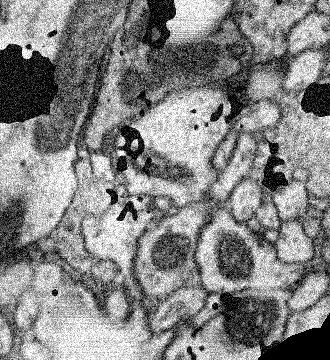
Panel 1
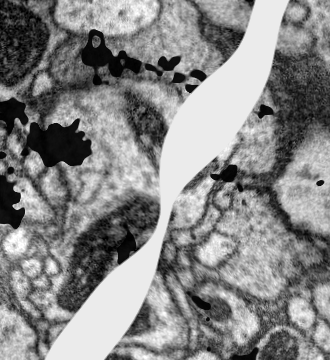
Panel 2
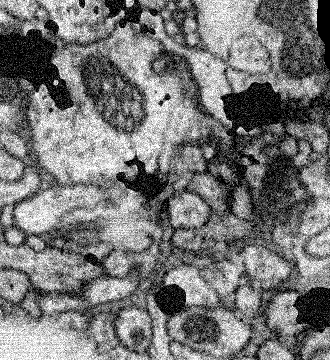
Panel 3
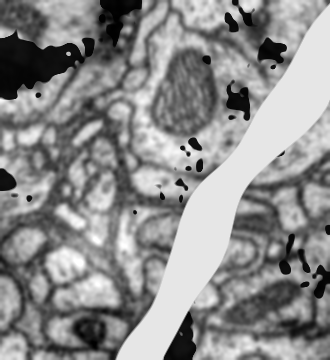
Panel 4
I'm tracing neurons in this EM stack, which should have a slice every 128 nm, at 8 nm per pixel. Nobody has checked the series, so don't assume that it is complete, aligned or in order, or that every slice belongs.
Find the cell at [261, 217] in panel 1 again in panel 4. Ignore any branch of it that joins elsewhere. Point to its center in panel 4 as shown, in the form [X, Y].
[329, 310]

